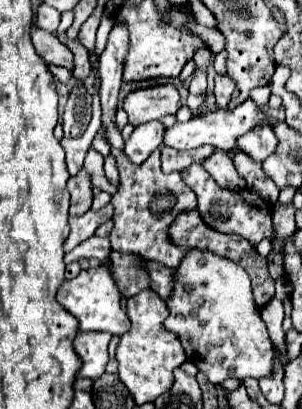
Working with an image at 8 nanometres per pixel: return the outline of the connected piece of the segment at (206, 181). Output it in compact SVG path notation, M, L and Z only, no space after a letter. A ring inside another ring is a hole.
M193 163L189 165L189 169L181 171L181 177L185 181L185 185L189 189L193 189L193 193L197 195L197 209L201 213L201 217L205 219L205 223L221 233L235 233L245 237L251 245L257 245L263 237L273 237L273 225L271 225L271 205L257 197L257 193L249 191L249 189L241 189L241 191L229 191L229 189L221 189L215 179L201 167L201 163Z

